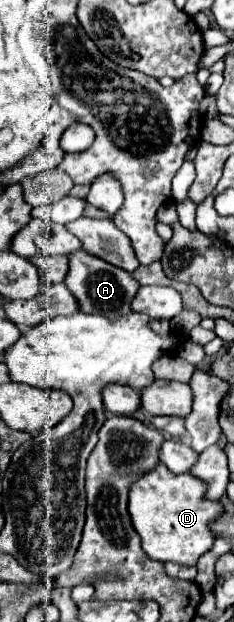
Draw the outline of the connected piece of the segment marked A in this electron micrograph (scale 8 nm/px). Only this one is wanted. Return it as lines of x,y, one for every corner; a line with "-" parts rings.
78,249
78,253
68,255
68,273
66,273
64,283
70,289
70,293
76,297
78,309
82,313
98,313
102,317
110,317
110,321
112,319
116,321
118,317
132,313
130,303
140,287
138,281
130,273
102,261
100,257
86,253
84,249

